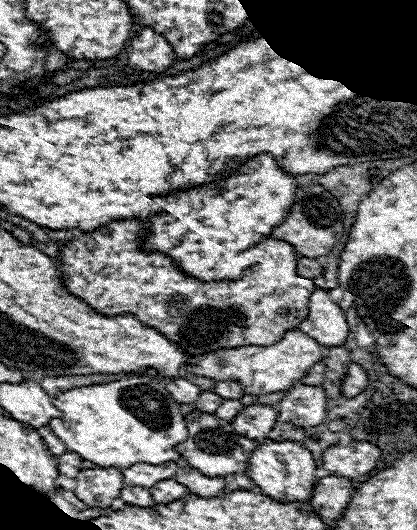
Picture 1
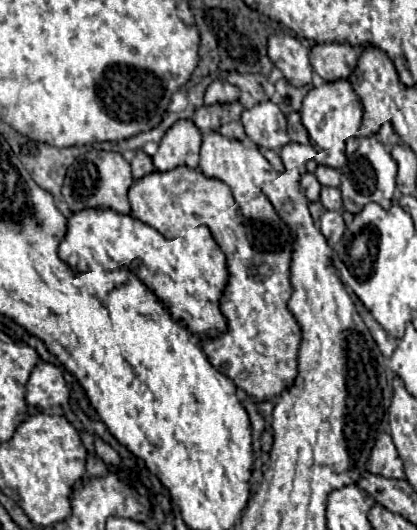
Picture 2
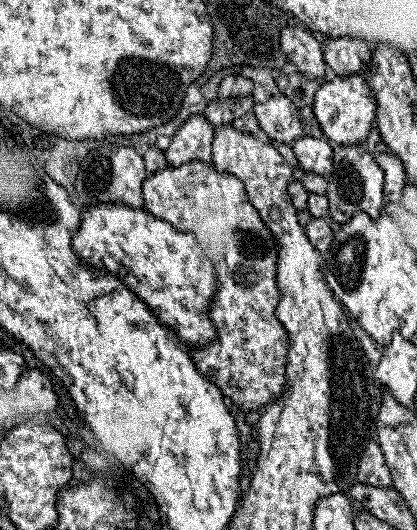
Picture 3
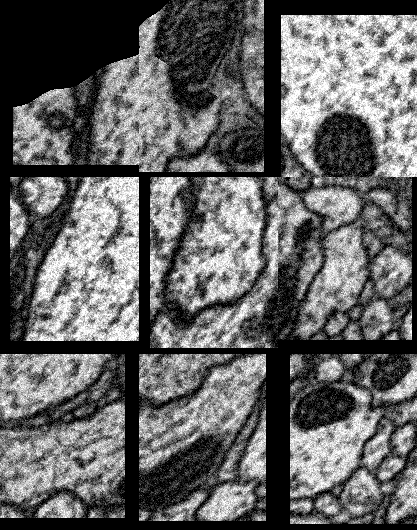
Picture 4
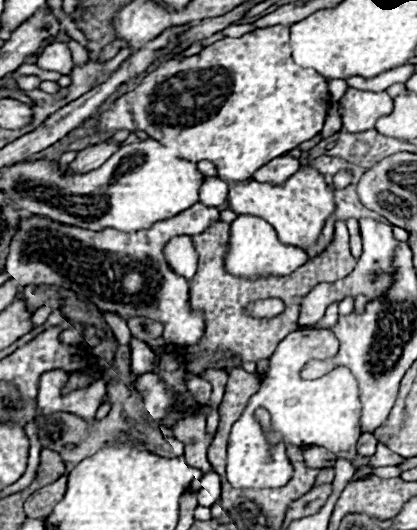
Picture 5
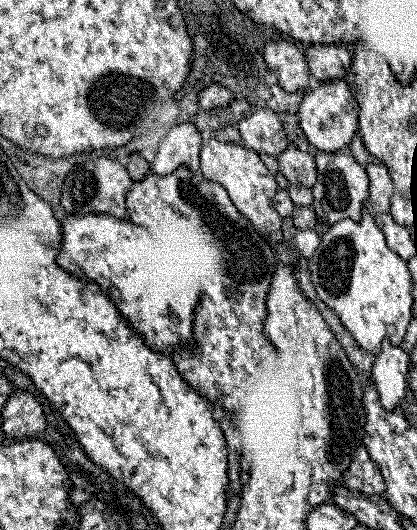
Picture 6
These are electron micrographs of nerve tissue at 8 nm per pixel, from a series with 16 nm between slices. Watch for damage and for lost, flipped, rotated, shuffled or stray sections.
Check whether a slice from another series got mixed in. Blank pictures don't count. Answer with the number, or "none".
5

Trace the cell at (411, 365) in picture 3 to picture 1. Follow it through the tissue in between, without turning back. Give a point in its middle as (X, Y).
(29, 403)

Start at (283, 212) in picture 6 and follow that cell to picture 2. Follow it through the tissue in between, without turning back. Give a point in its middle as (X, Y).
(311, 185)

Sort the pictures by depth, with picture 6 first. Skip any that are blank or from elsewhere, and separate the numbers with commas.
6, 4, 1, 2, 3

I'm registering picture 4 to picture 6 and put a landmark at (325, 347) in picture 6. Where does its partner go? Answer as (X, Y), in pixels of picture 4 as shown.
(222, 431)

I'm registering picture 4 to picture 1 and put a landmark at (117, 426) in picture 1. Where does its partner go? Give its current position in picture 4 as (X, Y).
(320, 444)

